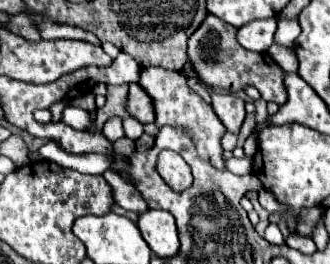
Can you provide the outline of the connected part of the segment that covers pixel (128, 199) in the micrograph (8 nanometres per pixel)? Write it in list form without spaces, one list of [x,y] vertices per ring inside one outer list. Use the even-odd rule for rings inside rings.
[[[104,171],[104,179],[110,183],[110,187],[112,187],[112,191],[114,191],[114,201],[120,205],[120,207],[124,207],[126,211],[134,211],[134,213],[144,213],[144,211],[148,211],[148,205],[146,205],[146,201],[142,199],[142,195],[140,195],[140,191],[134,187],[134,185],[130,185],[130,183],[126,183],[118,173],[114,173],[114,171]]]

